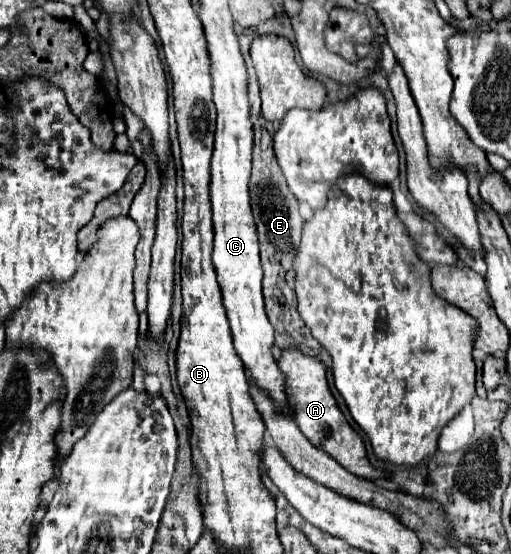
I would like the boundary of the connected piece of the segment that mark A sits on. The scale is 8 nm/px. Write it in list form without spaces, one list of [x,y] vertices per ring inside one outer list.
[[[286,349],[282,351],[282,357],[278,361],[278,367],[286,375],[286,389],[288,389],[288,399],[294,409],[294,421],[300,427],[300,431],[308,437],[312,445],[318,449],[324,449],[326,453],[332,455],[346,471],[354,473],[356,477],[376,481],[382,477],[382,473],[368,461],[366,457],[366,447],[362,437],[350,427],[346,417],[336,405],[336,399],[330,393],[328,381],[326,381],[326,367],[322,365],[320,359],[304,355],[300,351]]]

